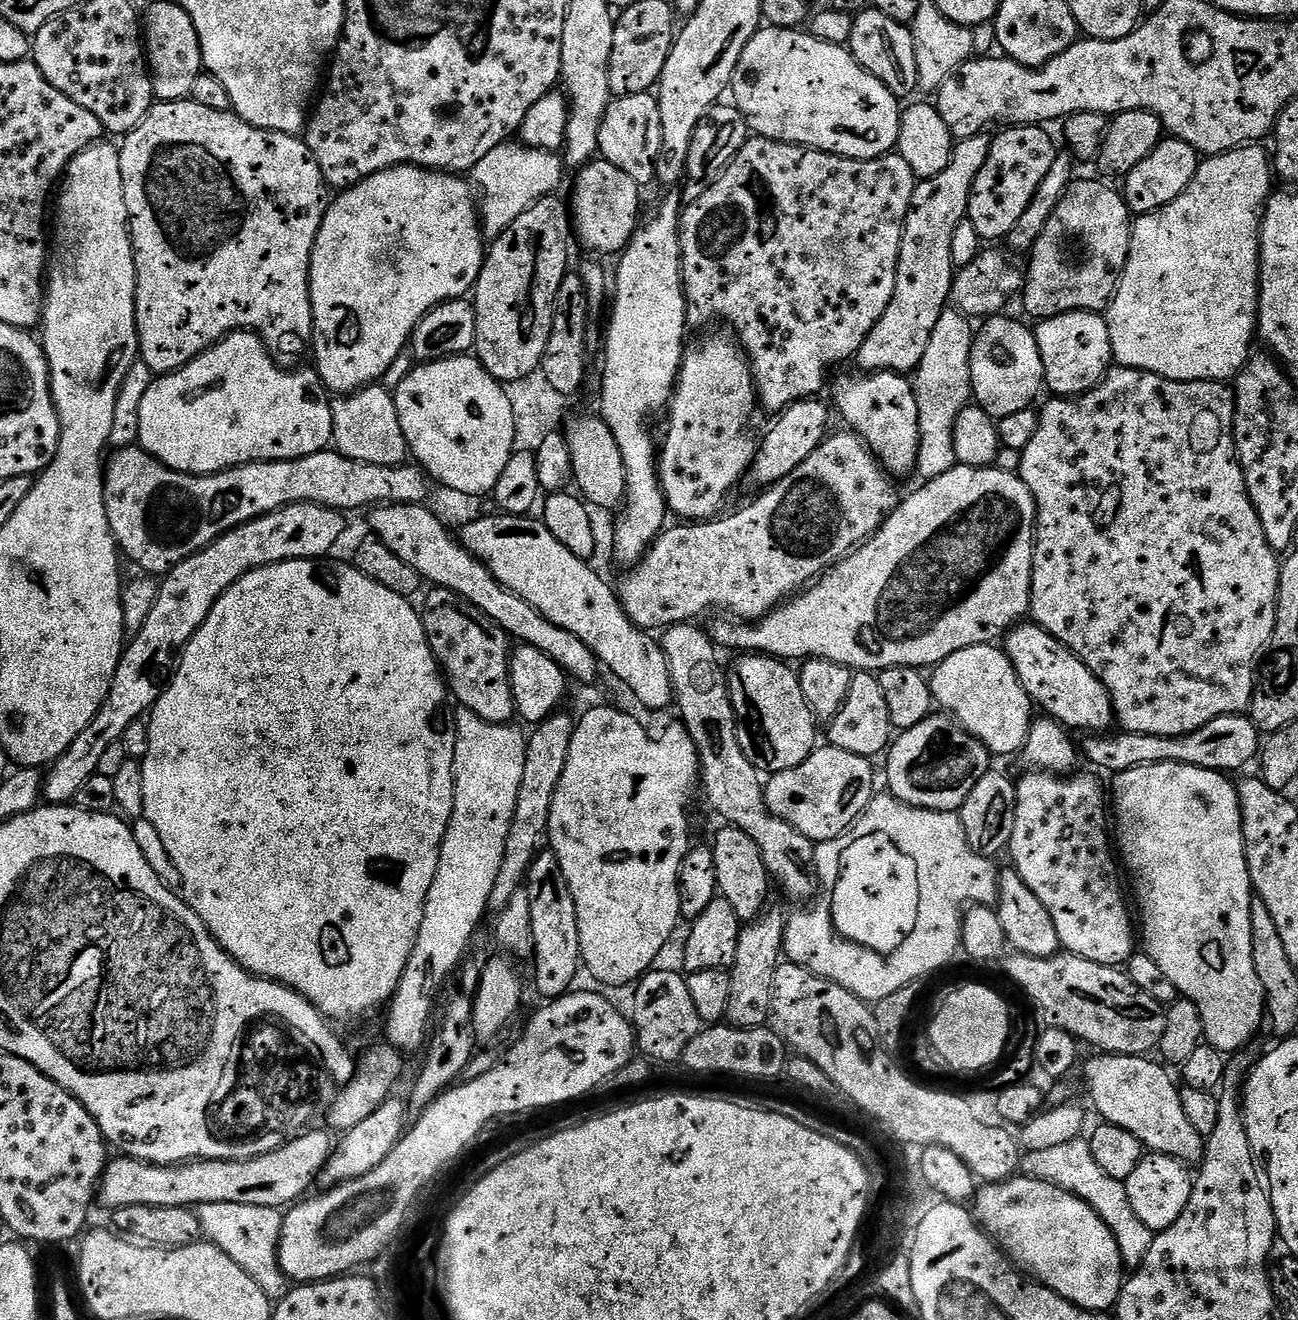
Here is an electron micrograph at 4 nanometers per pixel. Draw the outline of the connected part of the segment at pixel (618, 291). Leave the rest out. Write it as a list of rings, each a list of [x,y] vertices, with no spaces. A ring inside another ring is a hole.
[[[679,195],[668,196],[656,208],[656,213],[652,217],[645,219],[643,223],[637,227],[636,232],[632,236],[632,240],[628,243],[627,248],[619,253],[618,260],[620,265],[616,268],[616,276],[614,272],[614,299],[610,304],[610,312],[612,308],[612,317],[608,320],[608,333],[604,336],[604,373],[600,376],[600,409],[598,415],[601,420],[606,422],[606,426],[610,426],[610,430],[614,434],[614,438],[618,442],[618,450],[622,450],[622,462],[626,470],[626,503],[623,505],[620,517],[616,520],[616,537],[612,540],[612,552],[616,555],[616,560],[620,564],[628,564],[627,566],[635,566],[644,559],[644,555],[648,553],[652,543],[656,541],[656,537],[664,531],[666,521],[664,519],[670,516],[670,509],[664,500],[664,491],[660,488],[660,470],[658,467],[658,440],[652,437],[652,428],[648,423],[652,420],[652,412],[667,409],[668,401],[672,398],[672,393],[676,390],[676,379],[680,376],[680,364],[684,361],[686,351],[686,343],[684,344],[684,328],[689,327],[688,322],[688,300],[684,296],[684,275],[682,274],[682,246],[680,245],[680,214],[682,211],[682,200]]]

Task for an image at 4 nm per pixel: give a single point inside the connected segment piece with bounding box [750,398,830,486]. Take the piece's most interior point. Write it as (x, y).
(798, 430)

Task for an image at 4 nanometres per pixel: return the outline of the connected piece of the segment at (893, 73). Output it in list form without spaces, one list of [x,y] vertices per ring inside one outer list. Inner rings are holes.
[[[871,6],[863,12],[855,13],[852,17],[852,29],[848,39],[847,49],[852,57],[890,90],[897,98],[917,95],[920,83],[918,82],[918,58],[916,57],[916,43],[912,37],[911,27],[907,24],[894,22],[882,10]]]

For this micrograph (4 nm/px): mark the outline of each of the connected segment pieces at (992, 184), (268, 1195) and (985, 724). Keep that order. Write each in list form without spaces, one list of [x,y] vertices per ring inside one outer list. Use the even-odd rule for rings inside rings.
[[[1017,124],[1015,126],[1005,127],[1003,130],[1000,130],[1005,132],[995,133],[992,136],[992,145],[986,154],[986,162],[982,162],[982,170],[978,170],[978,178],[974,178],[974,182],[972,183],[970,202],[968,203],[968,215],[966,217],[970,222],[974,222],[974,230],[978,230],[981,241],[1003,241],[1010,234],[1010,230],[1014,230],[1014,226],[1018,226],[1018,218],[1022,218],[1022,214],[1026,214],[1026,206],[1030,206],[1030,198],[1034,198],[1034,194],[1038,190],[1038,185],[1046,178],[1046,173],[1050,171],[1050,166],[1054,166],[1054,158],[1058,154],[1058,148],[1056,148],[1055,142],[1052,141],[1052,136],[1047,132],[1048,130],[1047,127],[1034,124]]]
[[[301,1131],[296,1137],[293,1135],[278,1150],[256,1156],[252,1160],[205,1158],[183,1164],[147,1164],[144,1160],[133,1160],[126,1155],[121,1155],[120,1160],[109,1159],[98,1185],[99,1203],[104,1203],[108,1210],[126,1206],[195,1209],[210,1202],[242,1202],[242,1206],[287,1209],[309,1195],[308,1187],[319,1181],[320,1172],[334,1151],[331,1131],[308,1131]]]
[[[995,643],[975,644],[966,646],[966,650],[958,650],[950,654],[941,664],[935,665],[930,676],[932,699],[941,709],[947,710],[955,719],[960,721],[971,736],[977,736],[988,747],[993,757],[1012,756],[1023,753],[1024,743],[1032,729],[1034,705],[1026,694],[1022,682],[1018,682],[1018,674],[1010,662],[1007,652]]]

